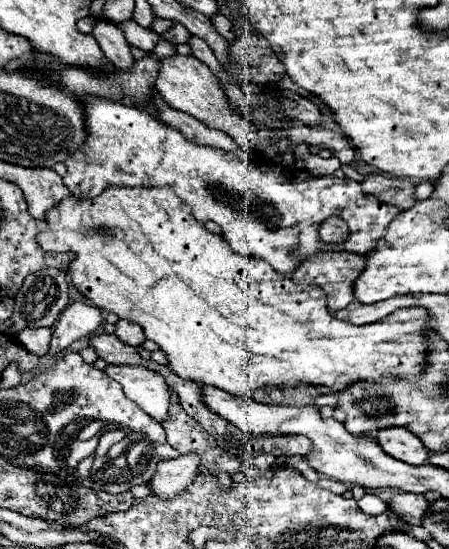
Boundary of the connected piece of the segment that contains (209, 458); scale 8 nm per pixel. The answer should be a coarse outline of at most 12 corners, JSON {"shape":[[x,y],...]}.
{"shape":[[170,391],[162,421],[168,443],[180,455],[200,455],[198,473],[234,475],[246,463],[228,457],[214,437],[186,415]]}

